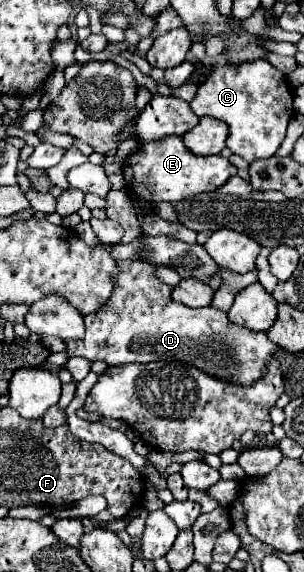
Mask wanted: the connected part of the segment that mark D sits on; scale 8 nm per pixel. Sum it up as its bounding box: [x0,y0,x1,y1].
[67,261,279,385]

